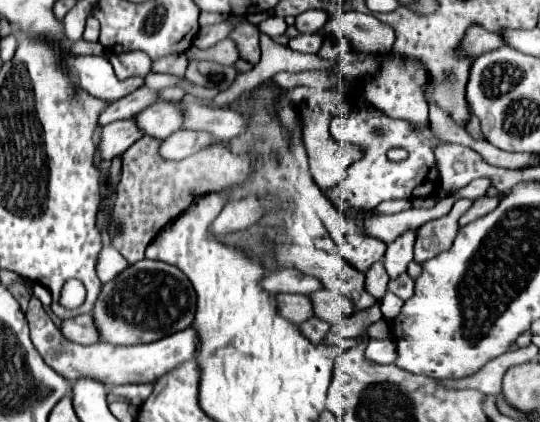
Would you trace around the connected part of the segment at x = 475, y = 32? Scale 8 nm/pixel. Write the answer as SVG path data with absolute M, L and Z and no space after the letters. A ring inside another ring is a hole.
M471 25L465 31L465 37L459 47L461 57L479 57L485 49L497 49L503 45L503 39L497 33L491 33L479 25Z

